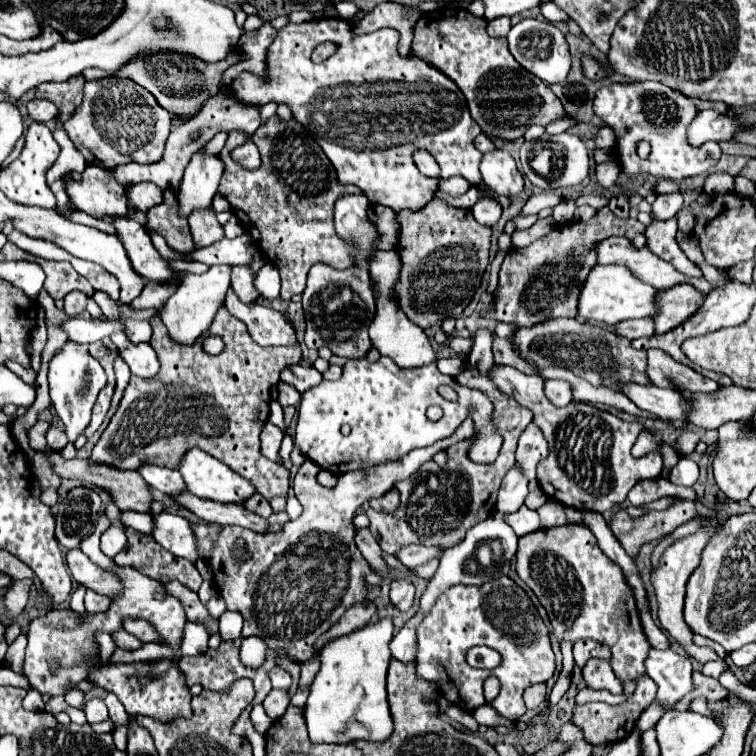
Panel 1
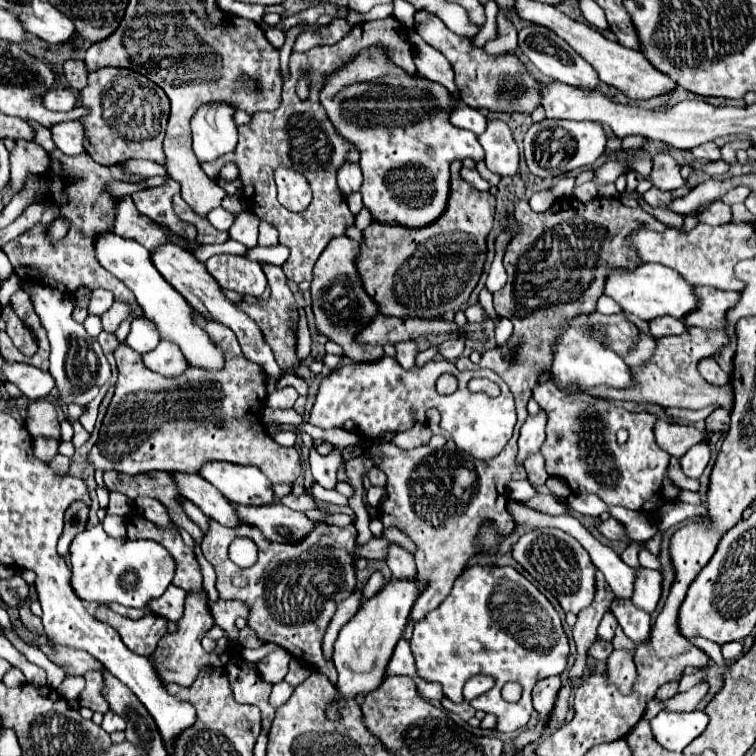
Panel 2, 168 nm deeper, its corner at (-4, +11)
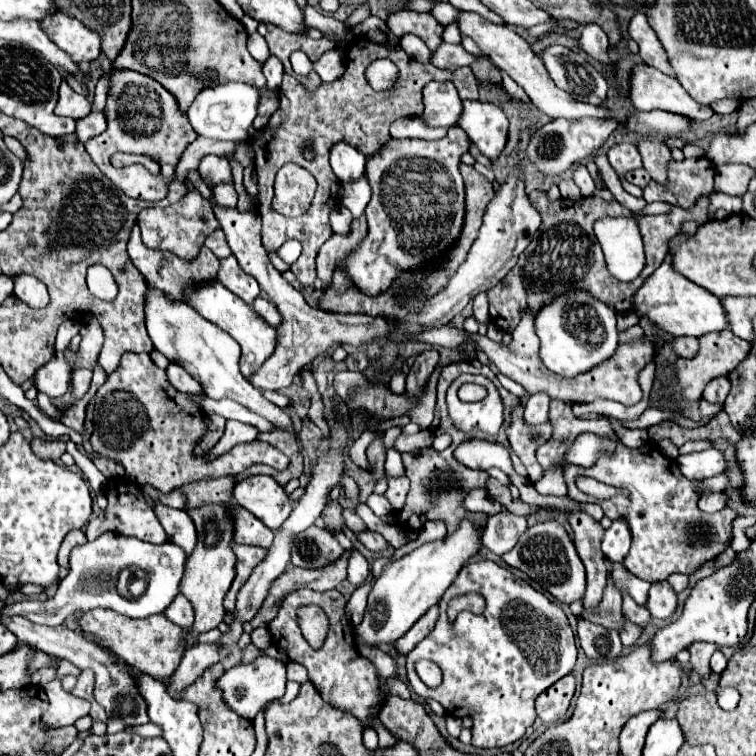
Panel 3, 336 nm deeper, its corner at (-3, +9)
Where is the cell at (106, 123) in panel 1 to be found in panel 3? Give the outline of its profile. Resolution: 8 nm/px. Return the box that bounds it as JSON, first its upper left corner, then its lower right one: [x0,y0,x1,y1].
[85,70,197,202]

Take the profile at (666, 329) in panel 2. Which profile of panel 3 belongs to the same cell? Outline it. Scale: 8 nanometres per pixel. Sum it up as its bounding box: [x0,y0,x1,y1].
[671,338,697,358]

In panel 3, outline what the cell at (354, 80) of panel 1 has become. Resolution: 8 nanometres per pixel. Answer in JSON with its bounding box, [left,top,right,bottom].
[339,128,469,294]

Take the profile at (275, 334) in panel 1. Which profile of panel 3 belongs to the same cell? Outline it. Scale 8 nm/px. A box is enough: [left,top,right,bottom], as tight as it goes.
[217,256,261,300]

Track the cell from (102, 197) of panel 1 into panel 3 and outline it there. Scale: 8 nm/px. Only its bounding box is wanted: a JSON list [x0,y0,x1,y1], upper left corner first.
[127,224,219,300]

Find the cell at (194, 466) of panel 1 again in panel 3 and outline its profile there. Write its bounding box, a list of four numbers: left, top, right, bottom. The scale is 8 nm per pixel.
[231,474,291,530]

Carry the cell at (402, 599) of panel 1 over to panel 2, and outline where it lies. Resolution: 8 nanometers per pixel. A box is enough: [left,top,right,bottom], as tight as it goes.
[386,544,416,578]

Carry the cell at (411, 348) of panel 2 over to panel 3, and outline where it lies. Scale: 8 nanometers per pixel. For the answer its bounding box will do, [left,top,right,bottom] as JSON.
[389,370,405,394]

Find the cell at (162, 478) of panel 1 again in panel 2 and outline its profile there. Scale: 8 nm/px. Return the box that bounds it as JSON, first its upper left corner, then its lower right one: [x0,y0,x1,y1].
[174,474,244,528]

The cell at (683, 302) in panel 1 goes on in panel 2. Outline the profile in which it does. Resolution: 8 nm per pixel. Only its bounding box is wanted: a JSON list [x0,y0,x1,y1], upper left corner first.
[686,288,738,328]

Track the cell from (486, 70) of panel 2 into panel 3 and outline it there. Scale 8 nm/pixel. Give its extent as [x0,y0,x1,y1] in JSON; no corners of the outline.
[387,12,443,52]

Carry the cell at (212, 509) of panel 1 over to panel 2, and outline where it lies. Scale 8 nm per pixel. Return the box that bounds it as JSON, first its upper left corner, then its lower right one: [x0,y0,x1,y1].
[238,502,316,544]

